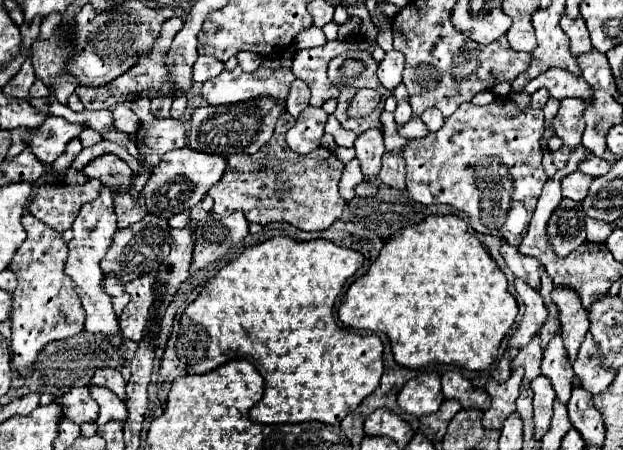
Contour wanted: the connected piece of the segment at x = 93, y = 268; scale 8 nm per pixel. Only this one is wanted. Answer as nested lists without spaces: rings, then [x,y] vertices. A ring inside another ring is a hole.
[[[102,188],[96,200],[92,200],[92,202],[82,206],[78,218],[72,224],[72,230],[74,230],[74,238],[68,244],[70,246],[70,254],[66,258],[64,270],[72,278],[72,282],[76,286],[76,294],[82,300],[82,308],[86,310],[84,330],[92,332],[92,334],[102,334],[104,338],[110,340],[110,344],[114,348],[118,348],[124,342],[124,338],[122,338],[122,332],[120,332],[114,308],[112,308],[112,296],[102,290],[104,274],[100,270],[100,260],[104,258],[104,254],[106,254],[106,250],[108,250],[110,242],[112,242],[112,236],[116,232],[114,198],[112,198],[110,188]]]

